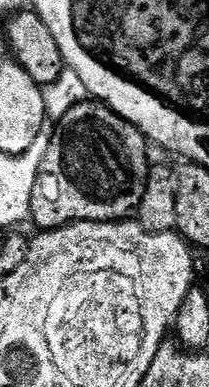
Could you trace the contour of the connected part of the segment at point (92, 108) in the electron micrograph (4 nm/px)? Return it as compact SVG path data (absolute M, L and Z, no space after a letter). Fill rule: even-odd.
M86 99L56 122L53 142L42 159L29 217L38 230L62 229L77 221L124 221L136 214L149 182L150 142L104 103Z

